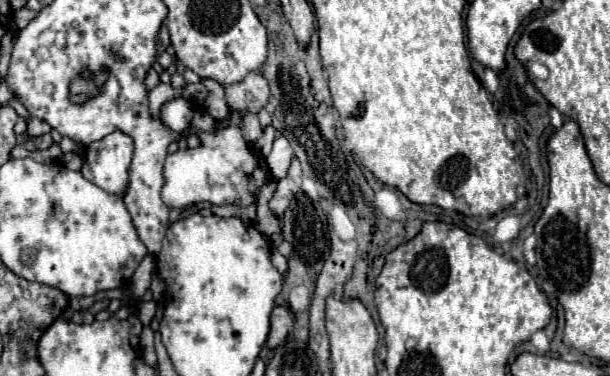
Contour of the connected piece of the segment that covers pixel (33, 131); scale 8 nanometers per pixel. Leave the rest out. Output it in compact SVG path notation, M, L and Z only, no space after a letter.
M29 118L29 122L27 122L27 134L29 136L43 136L43 134L47 134L47 132L51 132L51 128L49 128L49 124L45 122L45 120L39 120L39 118Z

